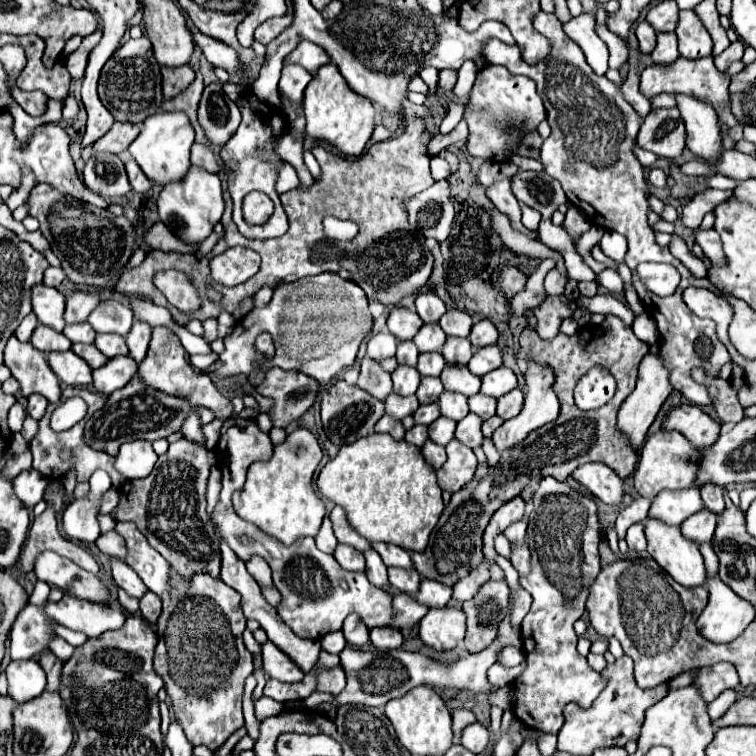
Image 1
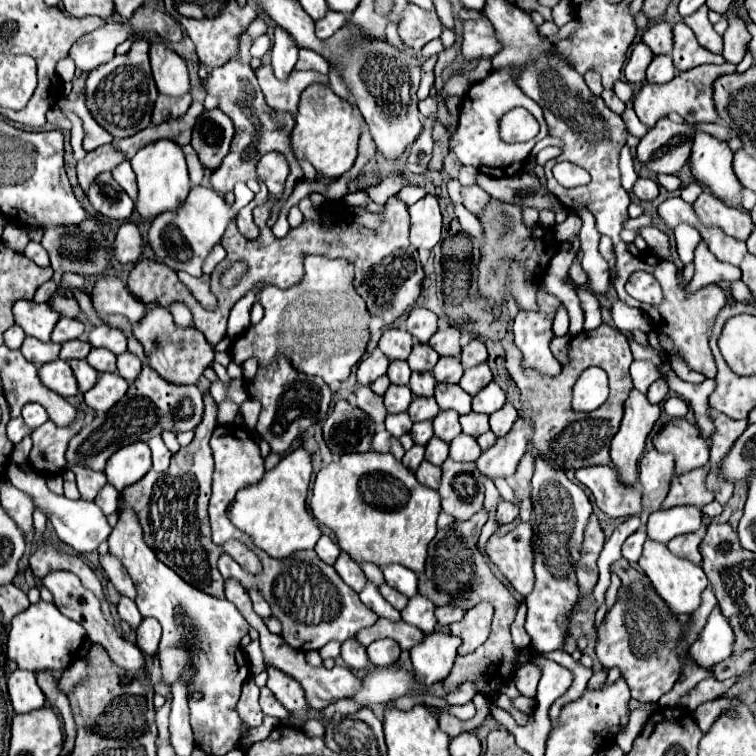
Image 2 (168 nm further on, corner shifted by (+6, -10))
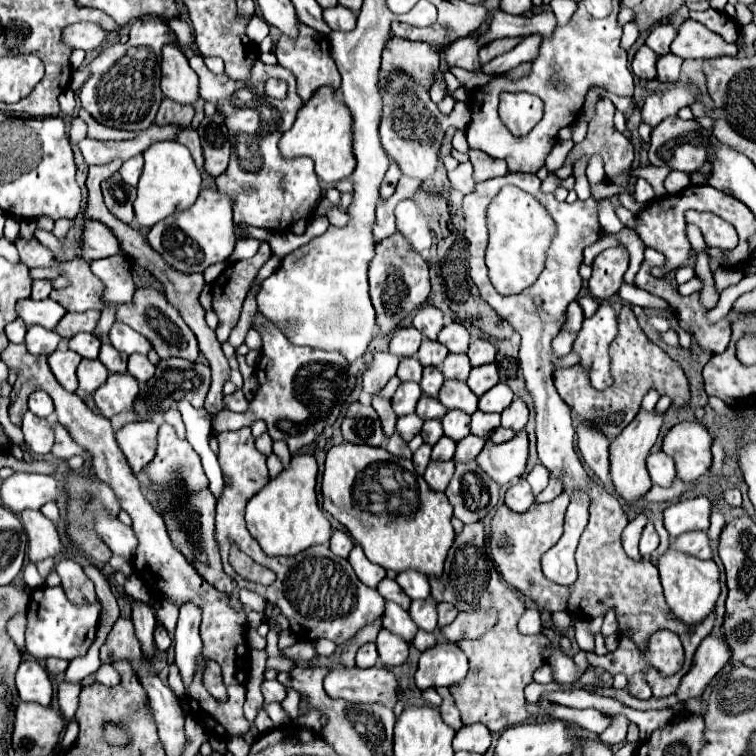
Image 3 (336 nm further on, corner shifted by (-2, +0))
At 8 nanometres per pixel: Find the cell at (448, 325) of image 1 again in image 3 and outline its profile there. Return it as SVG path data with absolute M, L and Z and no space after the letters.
M452 322L452 324L448 324L448 326L442 328L442 332L438 336L438 342L442 346L446 346L454 354L466 354L468 352L470 334L468 334L468 330L462 324Z

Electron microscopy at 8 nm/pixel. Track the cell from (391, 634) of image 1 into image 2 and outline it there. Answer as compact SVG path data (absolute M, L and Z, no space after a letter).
M376 640L368 648L368 658L374 666L384 666L384 664L396 664L400 656L400 646L394 640Z

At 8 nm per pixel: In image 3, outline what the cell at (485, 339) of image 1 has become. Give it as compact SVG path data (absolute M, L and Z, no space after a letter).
M474 340L468 350L468 358L472 366L484 366L494 362L494 354L496 354L496 348L488 340Z

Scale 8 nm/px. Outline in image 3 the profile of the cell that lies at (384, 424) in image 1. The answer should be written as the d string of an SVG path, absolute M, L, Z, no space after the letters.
M392 434L388 438L388 444L386 444L386 450L394 456L400 456L400 458L412 458L412 452L408 448L408 444L400 438L400 434Z

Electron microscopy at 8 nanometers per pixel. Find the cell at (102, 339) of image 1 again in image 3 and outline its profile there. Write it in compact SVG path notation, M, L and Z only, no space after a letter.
M102 344L100 348L100 362L110 370L110 372L126 372L126 360L128 356L126 354L120 354L114 346L110 344Z

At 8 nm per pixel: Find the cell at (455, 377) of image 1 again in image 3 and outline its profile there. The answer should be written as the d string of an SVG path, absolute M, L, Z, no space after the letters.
M446 380L440 388L438 400L448 410L464 410L466 414L474 414L478 410L478 396L472 394L472 390L468 390L466 382Z

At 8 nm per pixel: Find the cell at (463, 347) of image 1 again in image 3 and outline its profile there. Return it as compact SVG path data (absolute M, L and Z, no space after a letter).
M448 354L442 364L442 374L446 380L460 380L466 382L470 374L470 360L466 354Z

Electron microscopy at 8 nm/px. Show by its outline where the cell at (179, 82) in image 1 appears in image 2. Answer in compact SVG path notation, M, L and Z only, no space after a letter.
M186 92L184 96L166 96L166 94L160 94L156 104L154 104L154 112L152 112L152 122L154 124L160 124L164 122L166 118L176 118L176 116L182 116L188 106L192 102L192 96Z

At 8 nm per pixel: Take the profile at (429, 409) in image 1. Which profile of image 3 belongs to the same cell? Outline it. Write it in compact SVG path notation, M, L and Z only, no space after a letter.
M426 420L424 428L422 428L422 438L424 438L426 444L434 446L442 438L442 424L440 424L440 420Z

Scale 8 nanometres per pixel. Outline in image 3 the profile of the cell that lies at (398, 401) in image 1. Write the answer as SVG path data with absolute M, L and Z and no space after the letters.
M408 414L408 416L404 416L404 418L398 418L396 430L398 430L398 434L400 434L406 442L410 442L416 434L420 434L420 430L422 430L422 420L420 420L416 414Z

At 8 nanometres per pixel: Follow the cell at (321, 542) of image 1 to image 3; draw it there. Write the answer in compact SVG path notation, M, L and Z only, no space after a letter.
M336 530L336 532L332 534L330 550L332 550L334 554L338 554L338 556L342 556L342 558L348 558L348 554L350 554L352 548L354 548L354 542L352 542L352 538L350 538L346 532Z

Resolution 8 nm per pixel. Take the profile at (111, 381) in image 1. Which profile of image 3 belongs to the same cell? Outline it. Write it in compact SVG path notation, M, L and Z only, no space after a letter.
M124 372L124 374L110 374L108 380L94 392L94 402L102 416L112 418L114 414L126 410L132 412L136 396L138 396L138 382L128 372Z

